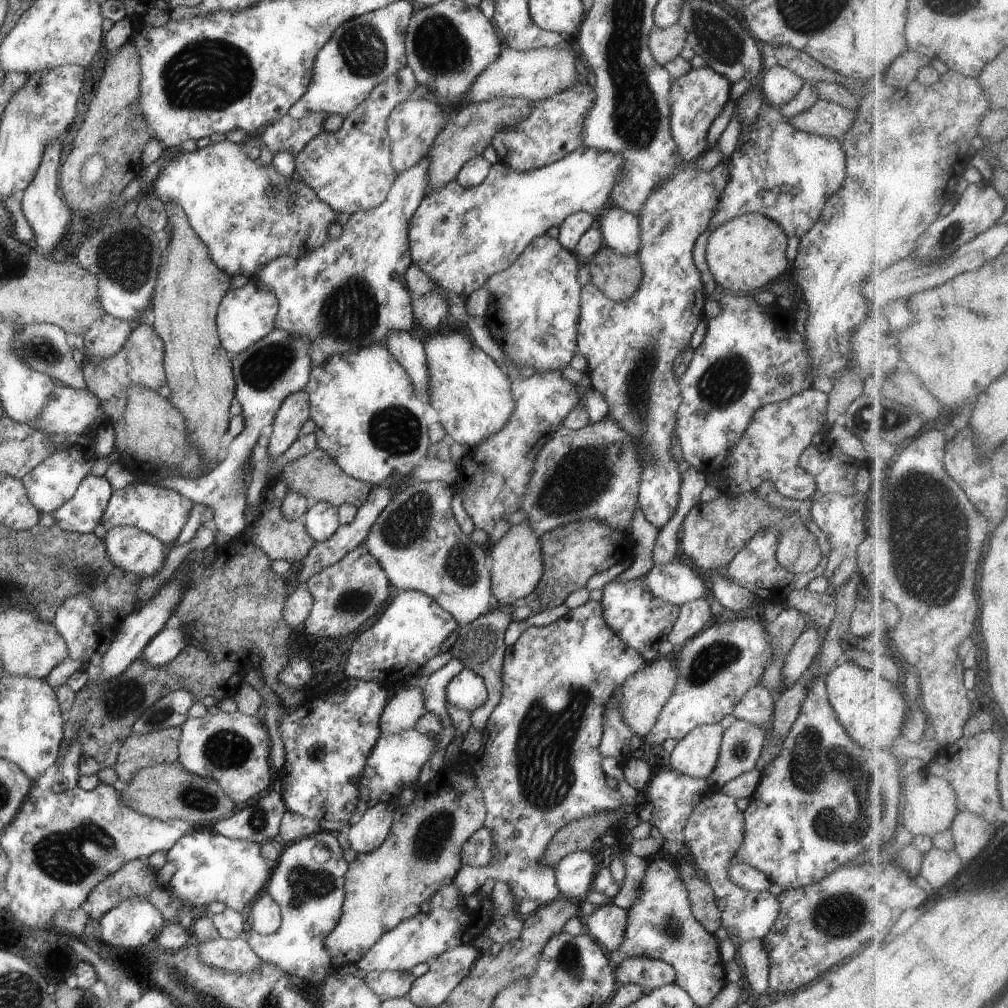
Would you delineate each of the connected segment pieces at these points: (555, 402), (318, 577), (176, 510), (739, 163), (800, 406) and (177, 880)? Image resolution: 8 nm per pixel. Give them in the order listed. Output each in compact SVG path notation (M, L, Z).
M505 356L508 376L511 380L510 390L515 402L514 410L509 416L508 422L495 434L482 439L475 449L466 453L457 462L458 476L452 485L455 491L459 491L463 498L463 505L472 519L475 528L482 529L488 534L490 544L496 544L510 530L508 516L521 508L521 500L532 478L533 468L537 454L548 439L563 426L565 416L570 414L578 405L582 404L583 394L580 394L576 384L564 378L561 370L536 372L528 379L520 378L520 366L516 366Z
M364 545L309 578L305 585L313 598L308 618L303 622L305 632L333 641L356 632L368 618L383 610L382 606L388 604L395 592L384 569Z
M134 482L121 488L113 490L112 496L104 509L101 524L107 529L115 526L137 526L146 532L157 536L164 544L176 541L180 530L188 522L192 504L175 490L145 482Z
M760 90L746 91L735 101L734 115L741 119L741 127L736 150L727 164L729 179L708 228L696 239L693 250L693 261L707 297L717 284L705 259L705 246L716 227L734 217L758 213L773 220L788 238L800 240L822 216L827 200L840 190L846 178L846 157L841 141L796 130L782 116L779 107L766 102Z
M804 389L786 400L759 408L751 423L729 449L717 474L722 480L721 490L729 494L755 491L763 482L770 481L786 498L803 501L813 495L815 480L800 466L799 460L805 448L812 444L812 437L825 433L829 396L817 389Z
M209 826L186 833L167 852L167 860L176 864L168 888L182 900L188 910L195 906L220 901L227 908L242 912L265 890L273 866L262 856L261 843L229 839L210 831Z

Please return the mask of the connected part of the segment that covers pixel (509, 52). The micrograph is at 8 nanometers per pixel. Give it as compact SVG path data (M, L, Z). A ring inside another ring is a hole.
M568 44L567 47L540 47L527 51L504 45L498 58L475 78L462 105L498 97L526 97L532 101L539 101L556 96L576 82L577 61L578 57L572 44Z

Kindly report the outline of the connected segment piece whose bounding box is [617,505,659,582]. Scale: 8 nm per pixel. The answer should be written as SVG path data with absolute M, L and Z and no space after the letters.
M639 505L636 506L636 510L634 510L632 524L630 525L632 529L631 536L635 545L634 562L630 568L627 568L617 576L619 582L642 577L654 566L652 556L659 529L652 526L652 524L646 520Z

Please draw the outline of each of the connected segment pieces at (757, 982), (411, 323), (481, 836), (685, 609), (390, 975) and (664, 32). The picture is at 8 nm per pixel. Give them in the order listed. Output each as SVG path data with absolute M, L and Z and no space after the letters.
M750 939L738 943L740 962L744 966L743 974L754 992L762 994L769 988L769 958L761 939Z
M422 157L415 165L412 165L409 169L403 170L401 173L397 174L396 180L394 181L390 192L388 192L386 200L382 202L380 206L368 209L367 211L356 211L354 214L351 214L349 220L343 226L343 235L340 236L338 240L333 241L328 238L324 241L322 246L316 247L315 249L311 248L311 251L306 257L293 259L291 256L281 256L259 270L257 278L262 282L271 285L279 302L279 311L275 316L275 328L287 330L292 337L310 335L315 340L311 352L312 367L322 364L326 359L330 359L333 354L348 354L349 352L354 352L356 349L364 348L371 344L384 344L388 331L415 332L418 329L415 320L413 319L413 306L411 305L413 300L404 280L404 271L413 262L407 235L408 227L410 226L410 221L414 216L414 212L416 212L416 209L420 206L422 199L428 194L429 187L429 158Z
M484 826L477 830L461 848L462 866L481 867L491 863L495 843L491 832Z
M698 599L680 606L679 617L672 627L667 640L673 646L683 647L710 622L712 612L707 599Z
M372 971L364 979L382 1001L406 997L413 985L412 971Z
M680 23L667 27L654 27L648 35L653 59L661 65L673 60L680 54L687 42L688 33Z

